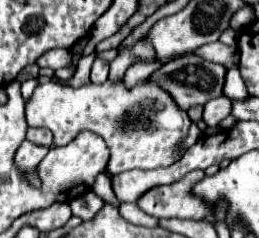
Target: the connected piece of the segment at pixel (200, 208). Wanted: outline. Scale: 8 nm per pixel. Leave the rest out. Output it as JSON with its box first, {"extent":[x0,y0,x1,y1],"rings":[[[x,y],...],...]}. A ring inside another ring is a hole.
{"extent":[138,171,214,221],"rings":[[[190,171],[184,179],[176,181],[174,185],[162,185],[146,191],[146,195],[140,197],[138,207],[156,217],[156,219],[194,219],[202,221],[214,213],[206,201],[202,201],[198,195],[192,193],[194,185],[204,179],[204,171]]]}

